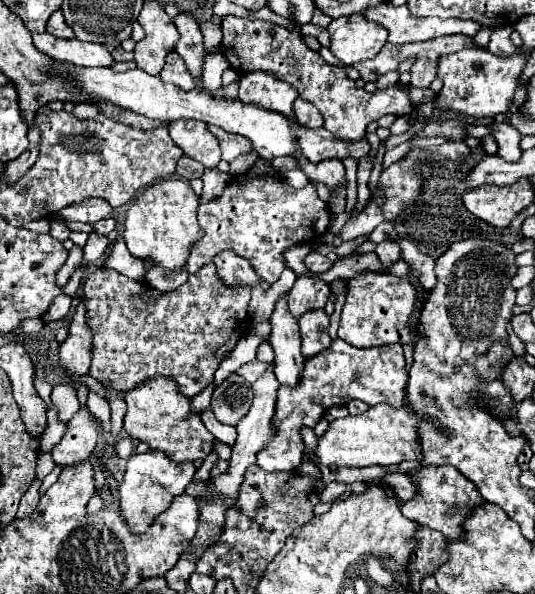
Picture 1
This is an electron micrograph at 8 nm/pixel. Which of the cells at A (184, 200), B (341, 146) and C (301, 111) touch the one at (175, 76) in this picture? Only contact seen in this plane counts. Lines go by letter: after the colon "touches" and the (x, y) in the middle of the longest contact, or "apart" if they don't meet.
A: apart
B: touches (177, 85)
C: apart

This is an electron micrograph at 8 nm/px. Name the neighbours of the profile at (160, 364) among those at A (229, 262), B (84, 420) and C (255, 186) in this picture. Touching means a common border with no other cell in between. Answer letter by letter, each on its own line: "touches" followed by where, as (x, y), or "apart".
A: touches (225, 282)
B: apart
C: touches (200, 268)

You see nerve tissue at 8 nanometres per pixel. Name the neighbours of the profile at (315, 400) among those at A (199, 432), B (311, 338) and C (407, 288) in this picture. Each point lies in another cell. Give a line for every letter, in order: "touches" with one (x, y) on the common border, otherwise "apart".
A: apart
B: touches (320, 352)
C: touches (369, 347)

